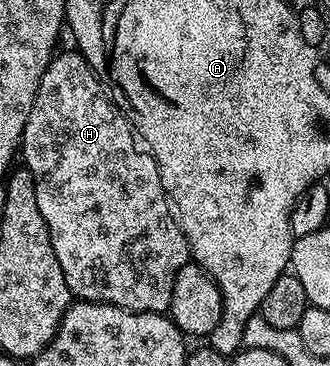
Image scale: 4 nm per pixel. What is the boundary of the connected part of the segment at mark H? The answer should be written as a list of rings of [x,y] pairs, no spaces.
[[[76,50],[63,51],[54,54],[39,81],[39,93],[35,97],[31,117],[27,117],[27,125],[23,129],[19,148],[20,158],[25,158],[24,170],[29,171],[35,181],[35,201],[39,201],[39,213],[43,213],[43,221],[47,221],[51,249],[55,249],[55,257],[59,257],[59,269],[63,269],[63,277],[67,281],[70,292],[78,300],[87,303],[110,303],[128,311],[168,312],[171,295],[175,289],[175,277],[179,269],[183,269],[183,265],[190,262],[191,252],[185,231],[175,218],[171,200],[165,193],[165,186],[161,180],[161,167],[154,161],[152,154],[139,142],[133,127],[125,117],[125,112],[114,104],[101,76]]]

